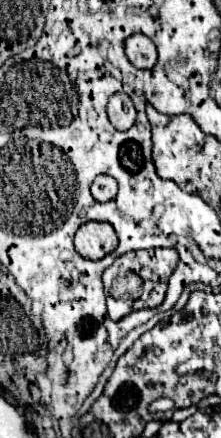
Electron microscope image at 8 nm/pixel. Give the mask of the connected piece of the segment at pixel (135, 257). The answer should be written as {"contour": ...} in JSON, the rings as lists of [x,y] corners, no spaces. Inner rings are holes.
{"contour":[[[176,249],[132,251],[132,253],[118,257],[114,261],[112,269],[134,271],[144,281],[144,285],[142,285],[142,295],[134,301],[114,299],[114,305],[108,305],[110,319],[120,321],[122,317],[126,317],[126,313],[146,309],[146,307],[158,307],[164,301],[168,277],[172,275],[176,263],[178,263],[178,251]],[[122,261],[126,261],[126,265]]]}

